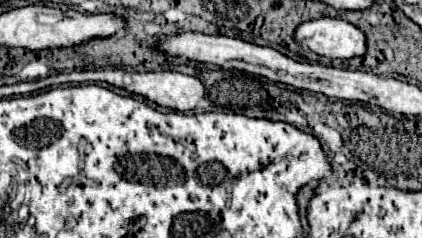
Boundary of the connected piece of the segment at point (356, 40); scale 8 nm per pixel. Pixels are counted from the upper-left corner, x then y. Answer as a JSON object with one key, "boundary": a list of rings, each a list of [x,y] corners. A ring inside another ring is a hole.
{"boundary":[[[319,18],[303,22],[295,30],[299,44],[315,54],[327,58],[357,58],[367,54],[365,34],[347,20],[341,18]]]}

